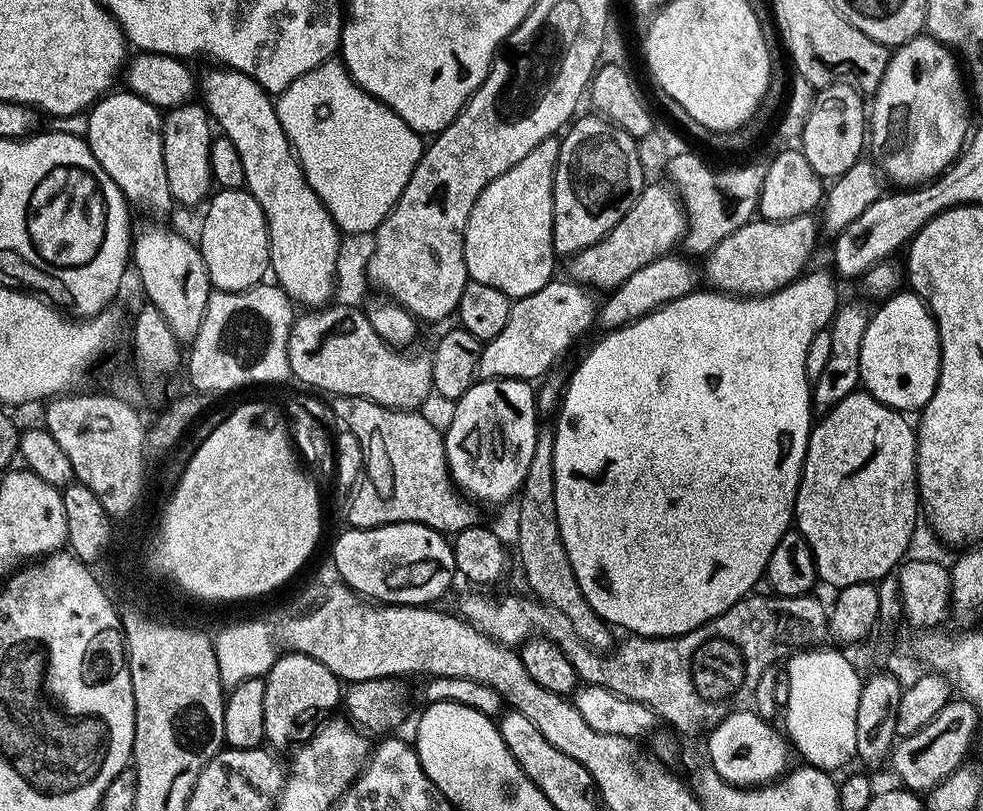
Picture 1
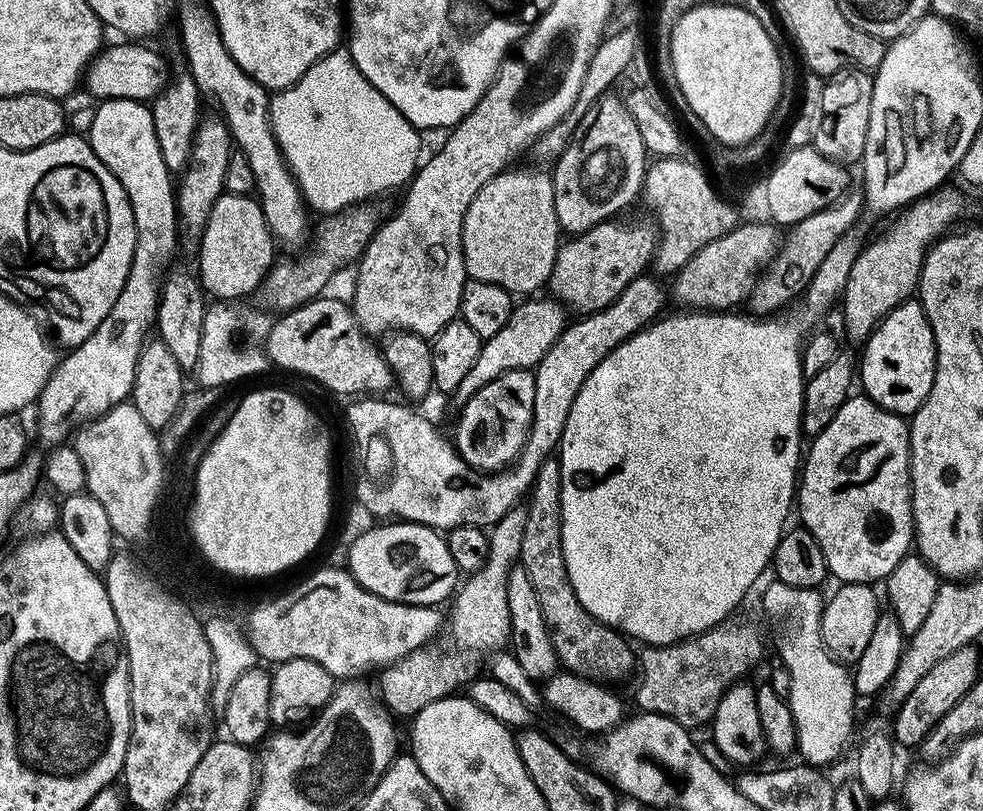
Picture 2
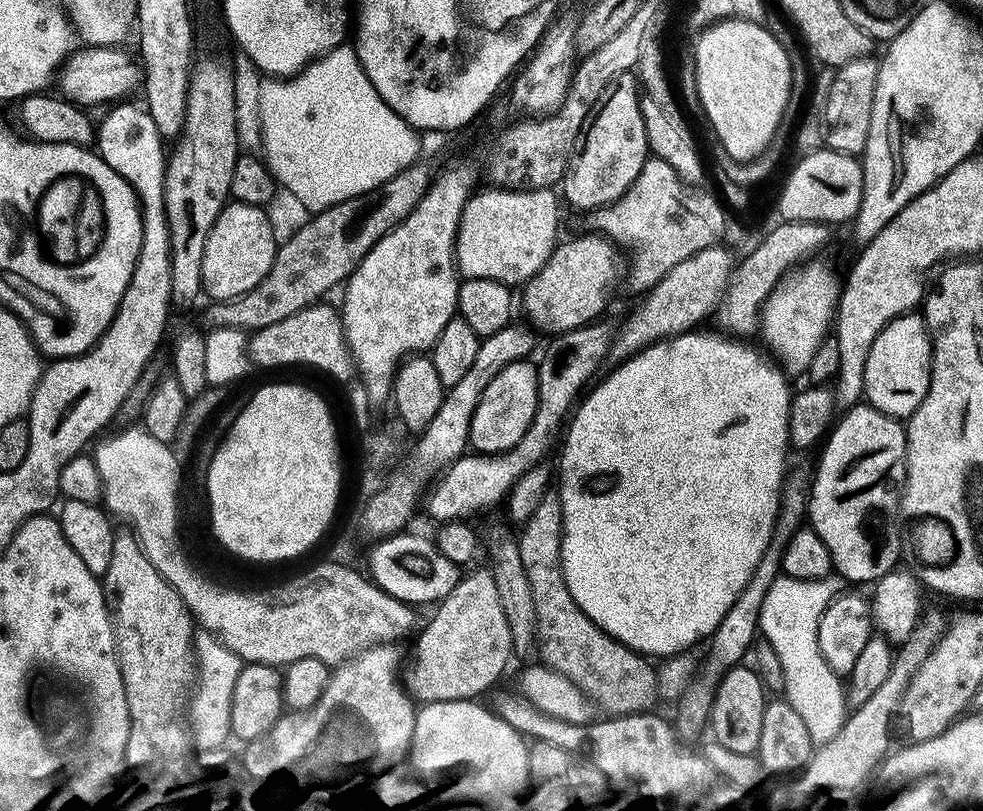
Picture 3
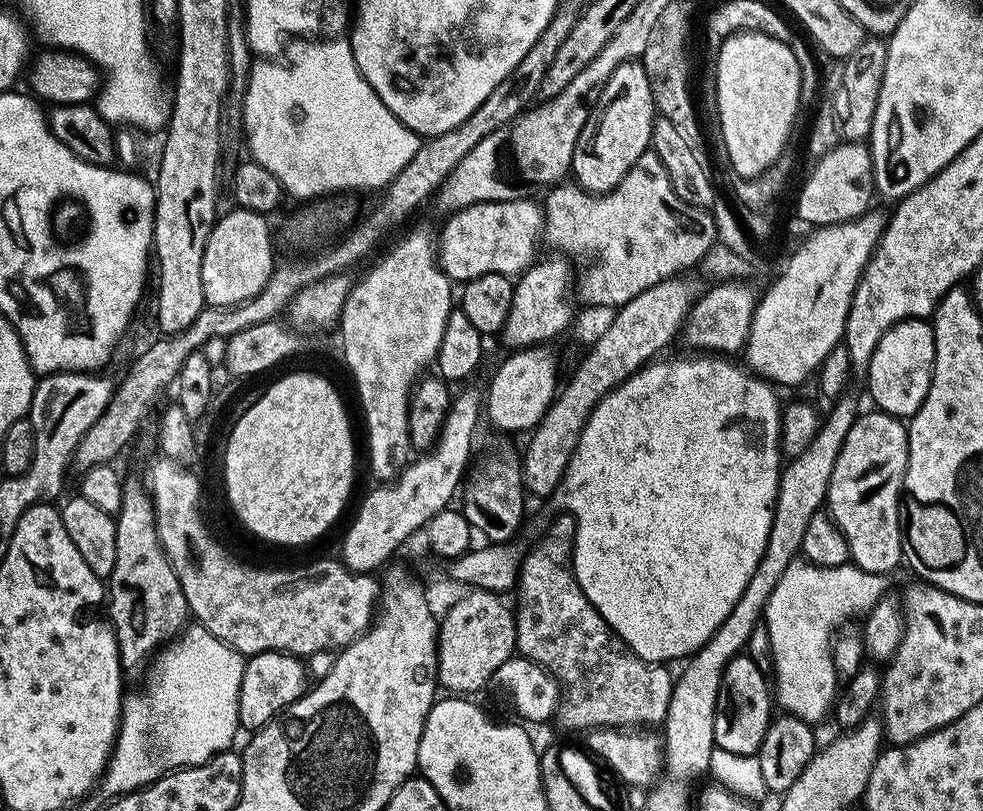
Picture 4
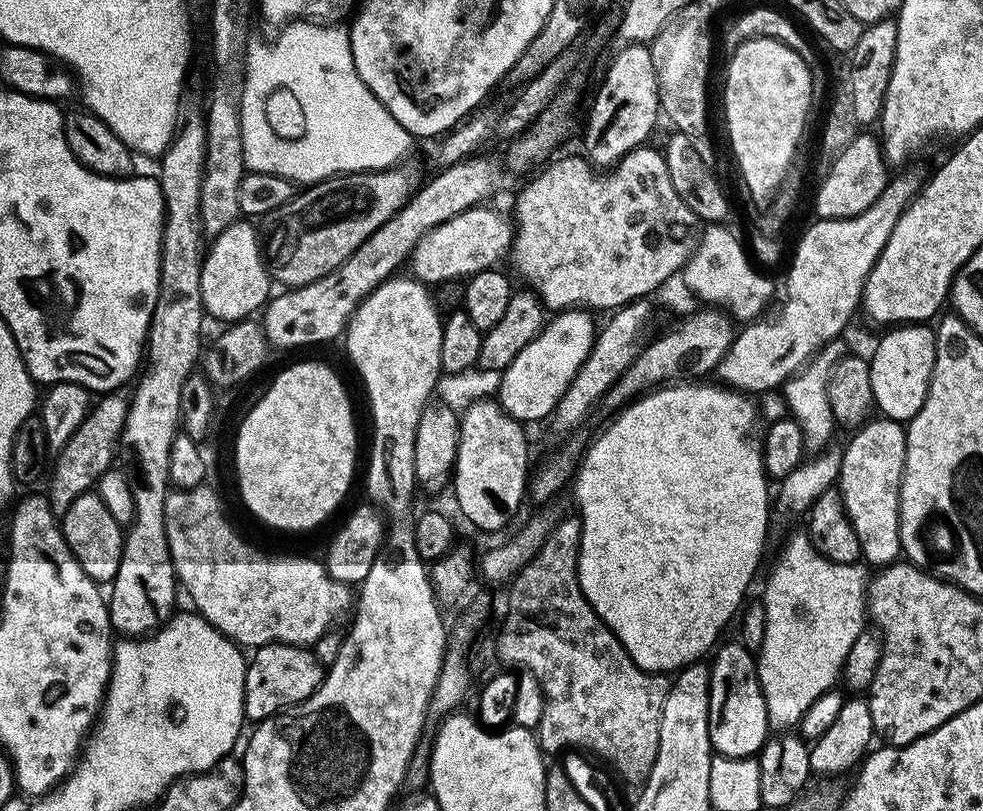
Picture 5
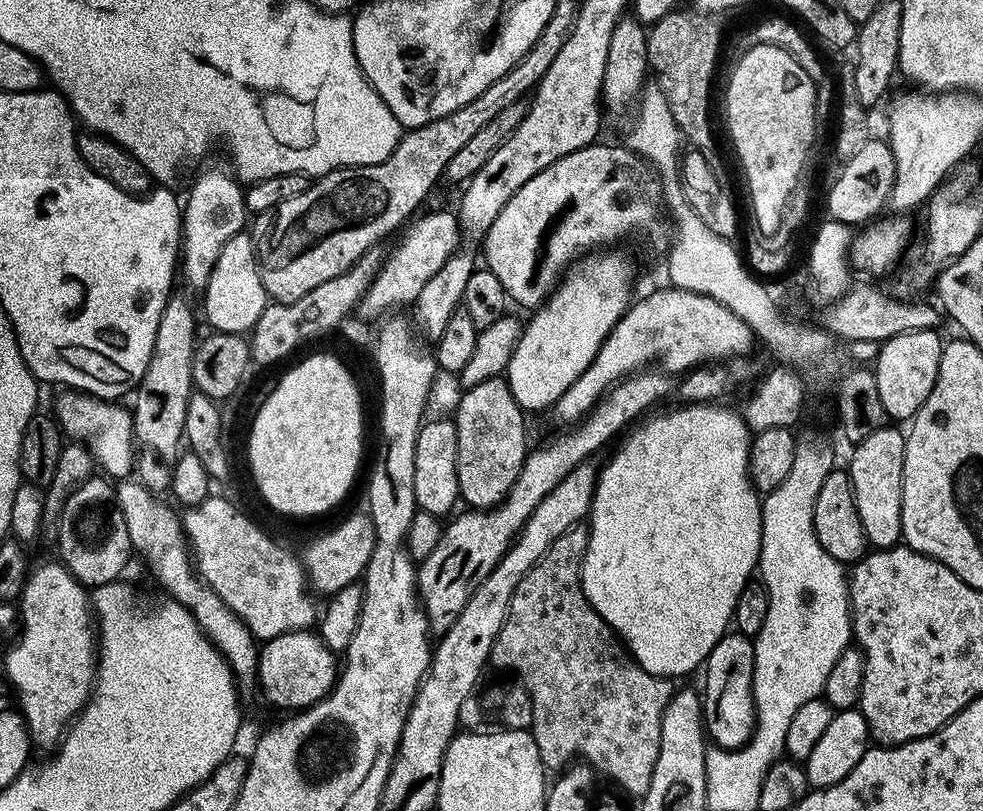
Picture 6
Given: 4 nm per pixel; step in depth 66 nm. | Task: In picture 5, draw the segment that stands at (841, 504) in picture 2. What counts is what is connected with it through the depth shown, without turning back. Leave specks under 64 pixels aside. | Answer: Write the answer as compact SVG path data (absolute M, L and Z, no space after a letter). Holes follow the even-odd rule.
M879 418L851 433L852 441L843 445L838 491L846 514L858 534L860 555L866 561L883 566L901 559L900 479L904 477L906 428L899 420Z

